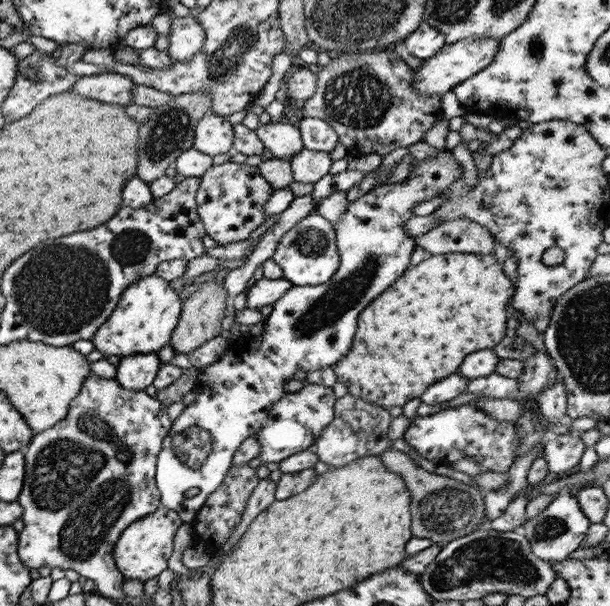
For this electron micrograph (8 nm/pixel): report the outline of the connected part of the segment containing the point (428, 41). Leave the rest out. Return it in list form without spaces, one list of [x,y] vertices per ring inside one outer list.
[[[425,21],[419,23],[404,42],[407,52],[422,60],[435,56],[443,46],[447,45],[445,35]]]

